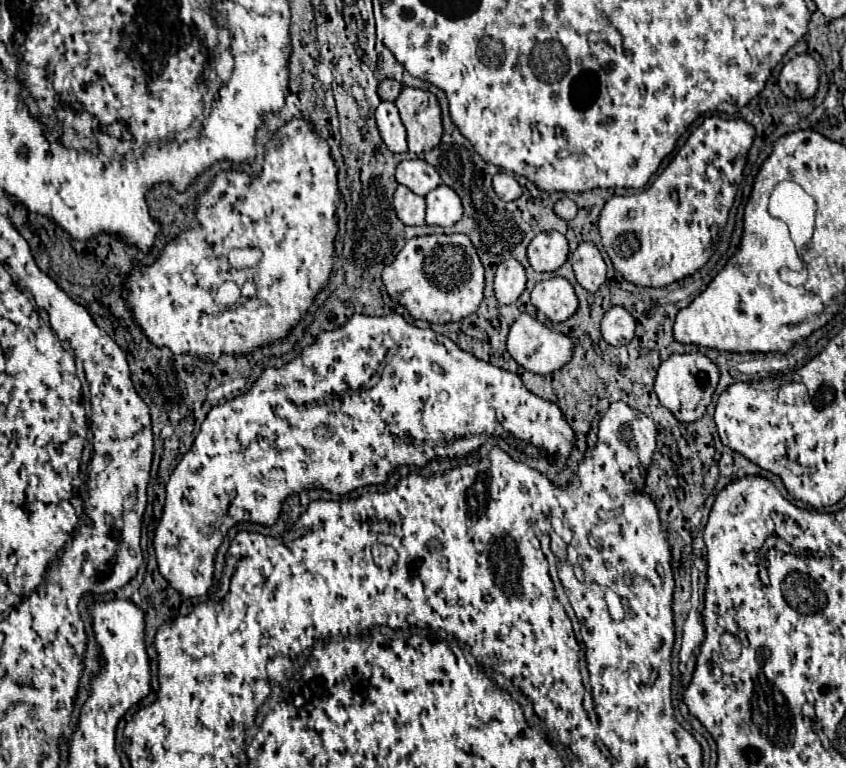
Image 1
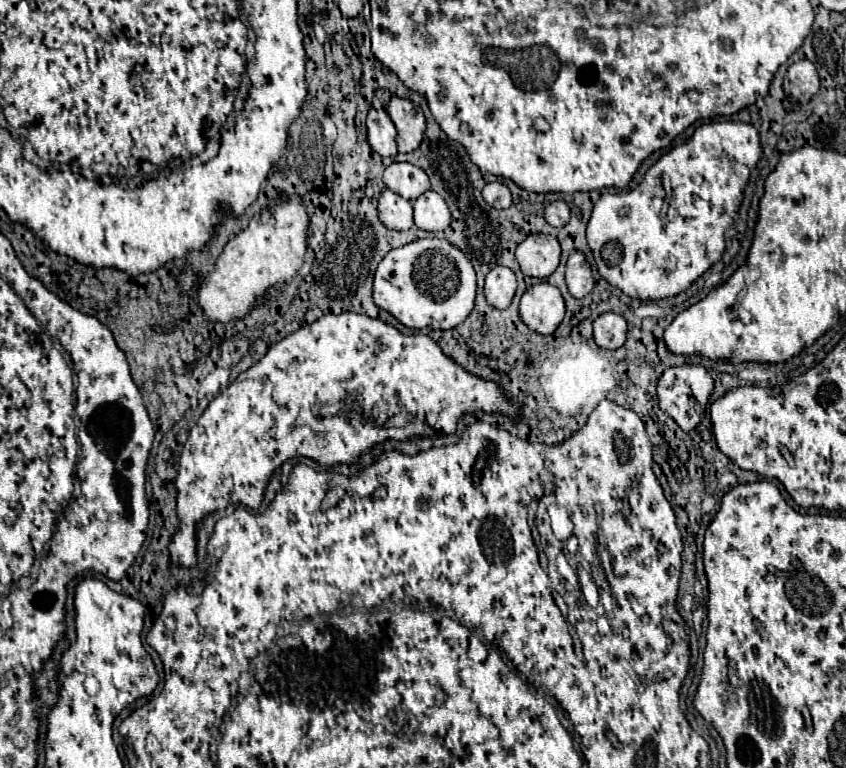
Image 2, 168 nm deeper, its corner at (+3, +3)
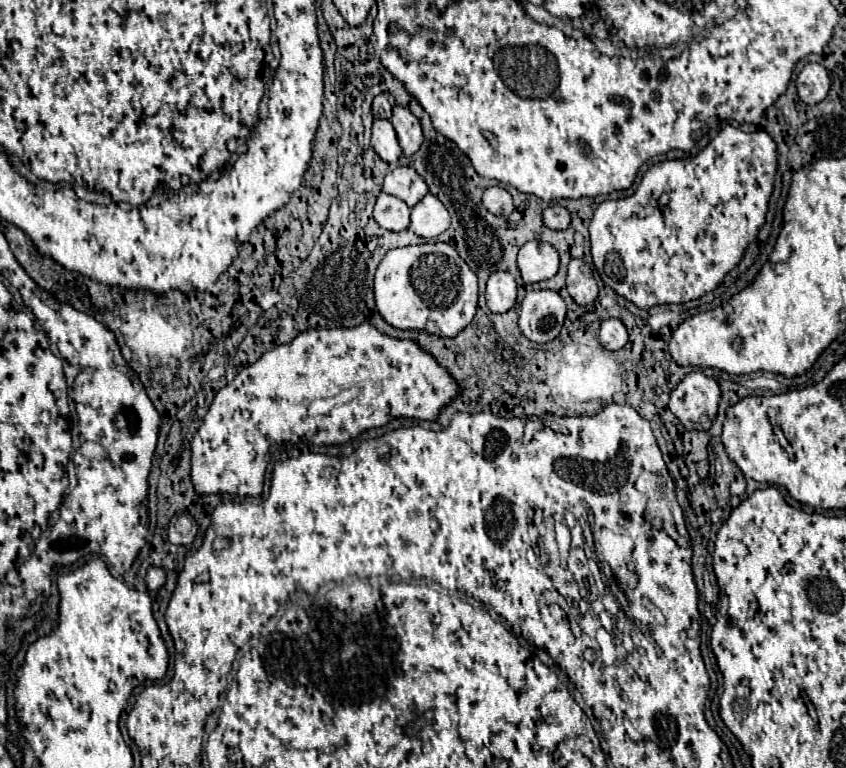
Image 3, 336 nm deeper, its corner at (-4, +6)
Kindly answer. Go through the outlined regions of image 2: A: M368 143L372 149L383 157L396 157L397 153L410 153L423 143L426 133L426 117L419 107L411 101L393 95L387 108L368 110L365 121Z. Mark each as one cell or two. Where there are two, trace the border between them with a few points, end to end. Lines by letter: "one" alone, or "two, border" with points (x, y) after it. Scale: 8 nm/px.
A: two, border (387, 108), (386, 112), (397, 133), (396, 145), (398, 152)

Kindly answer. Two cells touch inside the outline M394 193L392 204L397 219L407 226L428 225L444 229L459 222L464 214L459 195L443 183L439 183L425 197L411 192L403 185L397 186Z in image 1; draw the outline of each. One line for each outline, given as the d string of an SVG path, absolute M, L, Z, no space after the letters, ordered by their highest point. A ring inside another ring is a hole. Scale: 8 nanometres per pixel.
M439 183L437 188L425 195L425 225L442 229L453 226L464 214L459 195L451 187Z
M403 185L397 186L394 193L392 204L397 219L407 226L423 227L426 215L425 197L411 192Z

